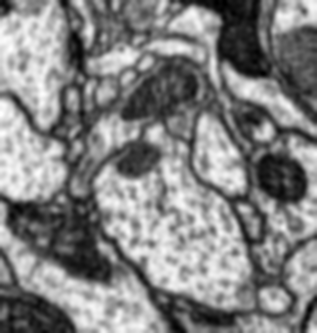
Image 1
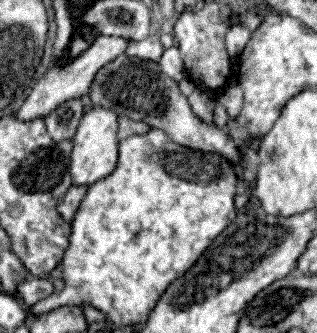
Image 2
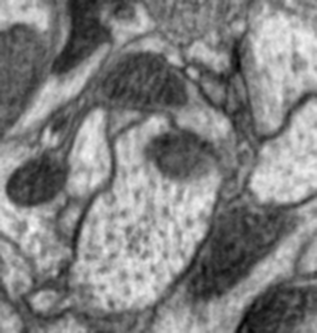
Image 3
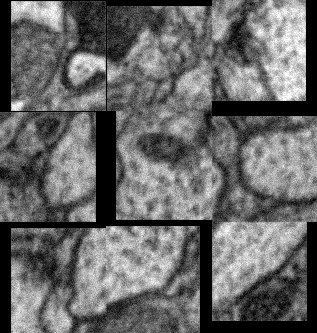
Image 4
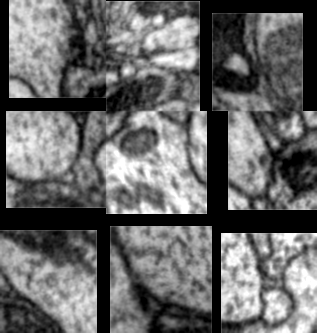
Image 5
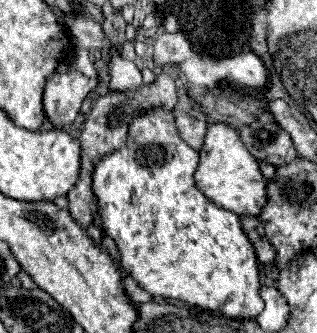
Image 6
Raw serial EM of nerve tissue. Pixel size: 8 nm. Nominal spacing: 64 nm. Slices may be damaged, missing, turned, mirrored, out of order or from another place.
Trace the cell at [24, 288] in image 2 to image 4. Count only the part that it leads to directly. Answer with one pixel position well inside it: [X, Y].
[53, 315]

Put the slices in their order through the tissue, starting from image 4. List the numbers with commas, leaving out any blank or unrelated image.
4, 6, 5, 1, 3, 2

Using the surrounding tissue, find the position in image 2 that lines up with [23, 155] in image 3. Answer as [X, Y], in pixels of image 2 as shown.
[27, 147]

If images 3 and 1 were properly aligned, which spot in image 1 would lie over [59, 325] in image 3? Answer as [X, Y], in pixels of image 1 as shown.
[265, 322]

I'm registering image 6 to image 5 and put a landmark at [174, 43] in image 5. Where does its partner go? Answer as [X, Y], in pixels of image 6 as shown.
[182, 47]

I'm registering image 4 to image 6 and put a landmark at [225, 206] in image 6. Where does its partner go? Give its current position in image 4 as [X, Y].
[79, 196]

